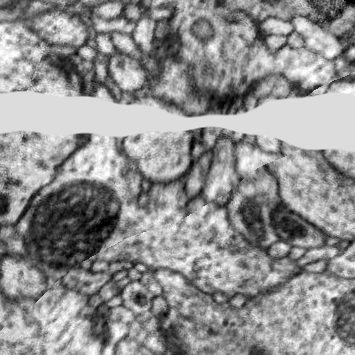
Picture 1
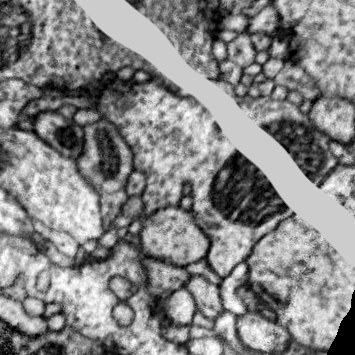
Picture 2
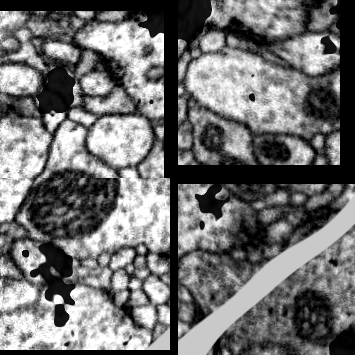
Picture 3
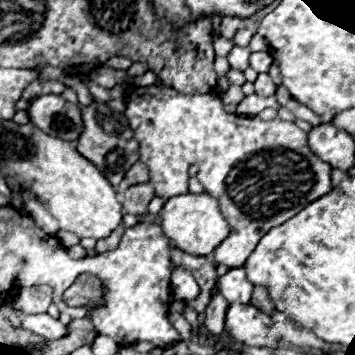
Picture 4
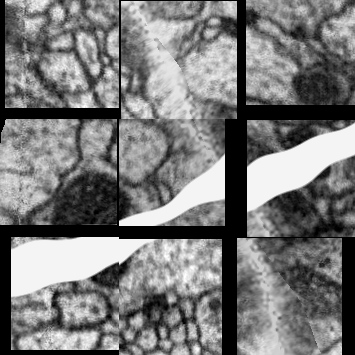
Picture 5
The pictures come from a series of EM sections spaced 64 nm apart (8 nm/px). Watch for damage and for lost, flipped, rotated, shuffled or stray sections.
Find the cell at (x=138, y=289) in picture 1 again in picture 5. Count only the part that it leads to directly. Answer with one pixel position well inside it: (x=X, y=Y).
(x=181, y=354)

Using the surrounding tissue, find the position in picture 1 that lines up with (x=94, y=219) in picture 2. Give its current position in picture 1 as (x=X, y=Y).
(x=237, y=160)

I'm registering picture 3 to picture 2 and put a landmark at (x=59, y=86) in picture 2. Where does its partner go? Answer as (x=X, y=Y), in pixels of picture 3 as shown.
(x=314, y=220)

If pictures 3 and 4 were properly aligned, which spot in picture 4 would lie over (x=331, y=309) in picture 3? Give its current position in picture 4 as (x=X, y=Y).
(x=100, y=3)

